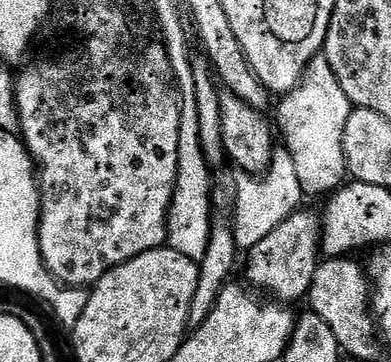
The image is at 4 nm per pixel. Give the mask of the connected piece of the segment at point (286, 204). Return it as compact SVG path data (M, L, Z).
M285 147L276 148L275 158L263 183L257 182L260 180L251 175L243 175L240 178L240 181L237 181L235 195L236 208L233 228L235 242L239 245L240 250L249 251L254 245L261 243L264 233L273 231L302 206L299 204L305 201L305 194L297 179L297 167L293 167L291 152Z

